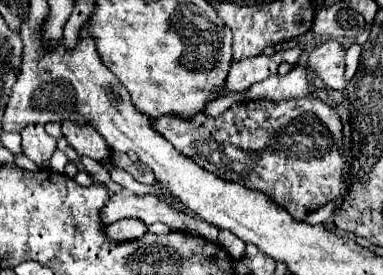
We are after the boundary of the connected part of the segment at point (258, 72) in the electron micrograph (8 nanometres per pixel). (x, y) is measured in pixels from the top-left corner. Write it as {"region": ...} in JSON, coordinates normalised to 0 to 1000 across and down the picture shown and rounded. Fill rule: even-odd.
{"region":[[[770,167],[749,189],[723,189],[718,204],[666,204],[666,211],[640,211],[640,218],[608,218],[603,255],[593,269],[593,305],[582,349],[598,349],[608,335],[634,335],[650,320],[650,305],[666,305],[676,291],[692,291],[702,269],[723,269],[723,240],[734,225],[755,225],[770,233],[786,204],[786,175]]]}

